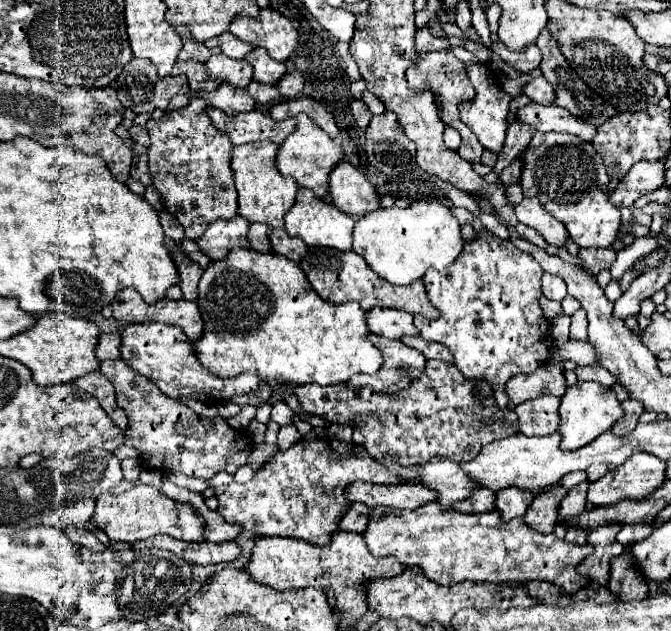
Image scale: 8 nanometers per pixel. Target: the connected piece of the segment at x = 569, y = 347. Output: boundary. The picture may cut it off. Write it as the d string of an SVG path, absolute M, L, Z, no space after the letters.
M568 341L562 345L562 351L558 347L560 357L564 359L572 359L576 361L580 367L584 365L596 365L596 353L592 353L592 345L590 341Z

